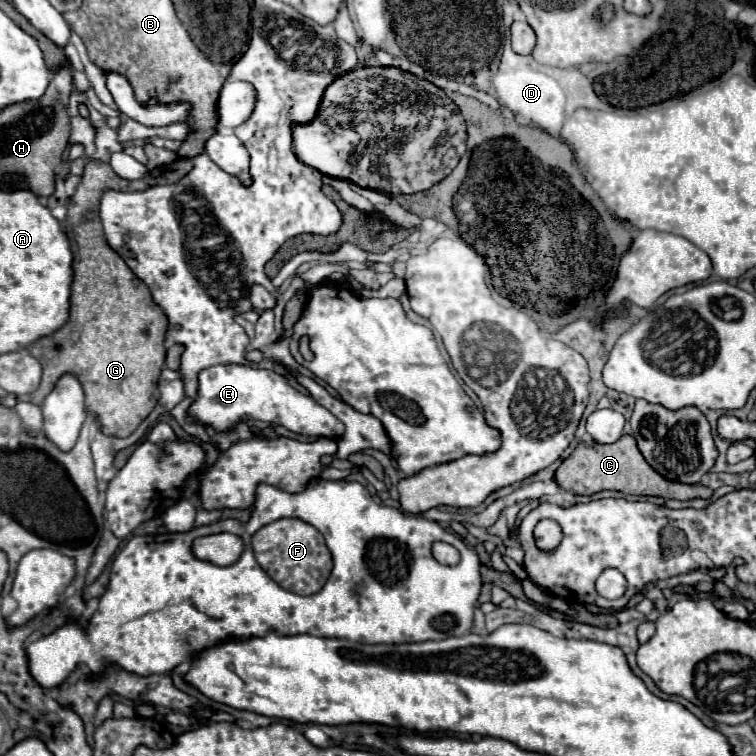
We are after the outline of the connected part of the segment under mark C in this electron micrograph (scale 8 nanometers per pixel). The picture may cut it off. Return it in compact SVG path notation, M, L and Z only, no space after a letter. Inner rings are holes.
M623 435L617 443L611 443L611 445L591 443L591 445L575 449L575 453L559 465L555 479L565 491L577 493L577 495L593 495L593 493L611 489L611 491L621 491L627 495L655 495L655 497L665 497L665 499L687 501L687 499L695 499L695 497L709 499L713 493L709 487L705 487L701 483L683 485L677 481L667 481L665 477L655 473L655 469L651 465L647 465L643 455L639 453L637 443L631 435Z

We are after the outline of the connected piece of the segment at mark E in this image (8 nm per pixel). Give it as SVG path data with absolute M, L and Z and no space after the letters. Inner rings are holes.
M213 365L199 373L199 397L191 407L199 421L227 429L243 419L263 419L265 423L283 425L285 429L307 437L341 439L343 423L321 407L310 395L297 391L285 375L269 369L255 369L249 365Z

